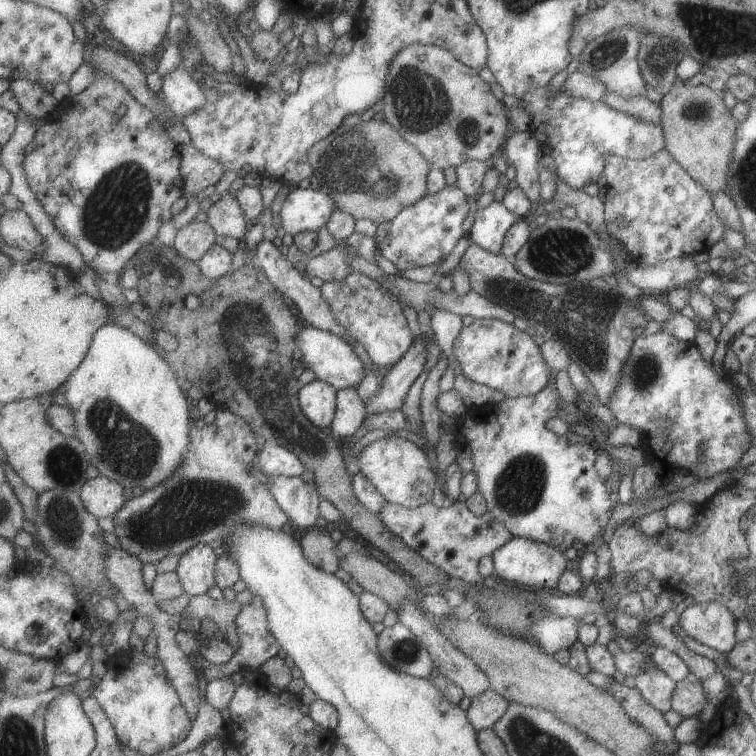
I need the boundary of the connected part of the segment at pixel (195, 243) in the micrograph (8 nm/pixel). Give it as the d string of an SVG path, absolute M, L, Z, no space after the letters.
M191 221L177 232L173 248L197 263L216 244L217 237L216 230L208 222Z

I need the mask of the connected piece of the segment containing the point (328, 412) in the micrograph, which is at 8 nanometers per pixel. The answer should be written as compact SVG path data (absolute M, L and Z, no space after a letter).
M318 378L302 387L300 403L309 420L319 428L329 428L336 417L338 390L331 383Z

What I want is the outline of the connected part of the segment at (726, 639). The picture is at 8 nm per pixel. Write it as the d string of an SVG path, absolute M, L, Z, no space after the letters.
M695 603L681 612L678 626L687 636L724 655L736 643L737 622L725 606L712 603Z

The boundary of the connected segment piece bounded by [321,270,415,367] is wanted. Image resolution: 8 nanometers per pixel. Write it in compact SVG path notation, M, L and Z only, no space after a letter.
M355 270L345 280L329 281L321 289L339 322L348 327L352 336L364 346L374 364L393 367L405 356L415 340L413 330L409 328L400 298L378 280Z

